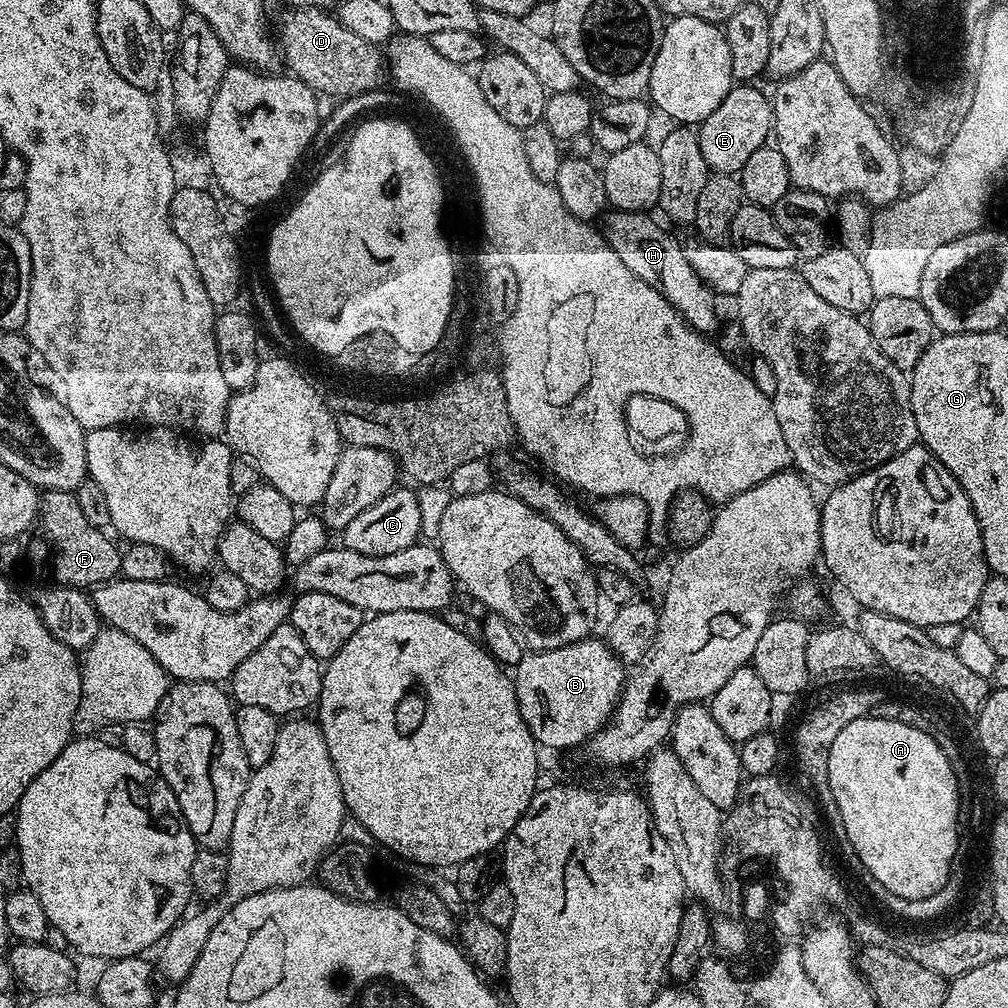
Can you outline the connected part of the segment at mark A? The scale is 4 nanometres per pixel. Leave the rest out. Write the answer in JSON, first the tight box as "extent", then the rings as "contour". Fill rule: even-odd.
{"extent":[829,714,961,898],"contour":[[[871,714],[862,719],[850,722],[846,730],[838,734],[834,746],[830,749],[829,758],[829,788],[833,792],[834,801],[841,812],[842,826],[845,828],[845,841],[852,847],[854,855],[860,859],[859,867],[868,871],[874,878],[880,880],[882,886],[888,888],[891,894],[909,898],[932,895],[937,888],[942,887],[951,872],[952,862],[955,860],[955,847],[960,842],[961,822],[959,820],[960,784],[957,780],[958,772],[953,761],[942,754],[938,742],[934,742],[931,731],[923,732],[914,726],[903,725],[897,720],[885,720],[883,715]]]}

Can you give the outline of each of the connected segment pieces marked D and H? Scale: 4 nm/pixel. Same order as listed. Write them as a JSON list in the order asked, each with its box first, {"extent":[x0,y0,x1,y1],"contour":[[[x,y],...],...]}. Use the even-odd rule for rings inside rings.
[{"extent":[276,8,386,100],"contour":[[[291,8],[285,9],[284,14],[280,18],[280,26],[278,30],[276,29],[276,36],[278,39],[278,46],[284,61],[284,58],[289,66],[287,68],[295,77],[299,78],[305,85],[311,88],[314,92],[330,97],[337,98],[340,100],[345,100],[351,98],[351,96],[357,96],[359,94],[364,94],[366,92],[371,92],[373,90],[379,89],[383,83],[382,80],[385,76],[386,78],[386,62],[382,60],[381,52],[375,45],[366,42],[364,38],[358,36],[358,34],[351,33],[350,30],[342,26],[340,20],[331,13],[328,13],[325,9],[320,8]]]},{"extent":[602,210,717,334],"contour":[[[615,210],[607,213],[608,221],[602,227],[602,235],[608,241],[608,246],[622,258],[632,273],[638,274],[642,282],[654,286],[674,310],[696,332],[712,334],[717,331],[716,324],[716,300],[717,293],[713,292],[707,284],[694,274],[694,266],[690,266],[687,251],[667,232],[659,228],[651,219],[651,215],[643,212],[618,212]]]}]

